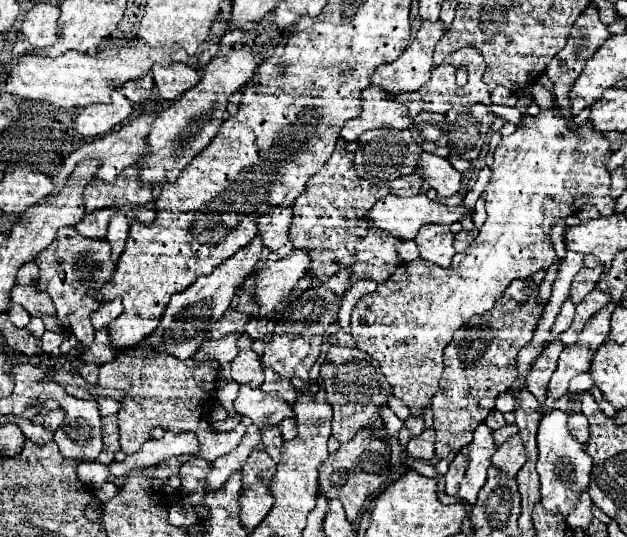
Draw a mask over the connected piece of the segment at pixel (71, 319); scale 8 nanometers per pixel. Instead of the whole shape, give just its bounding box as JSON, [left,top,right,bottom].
[35,227,115,345]

